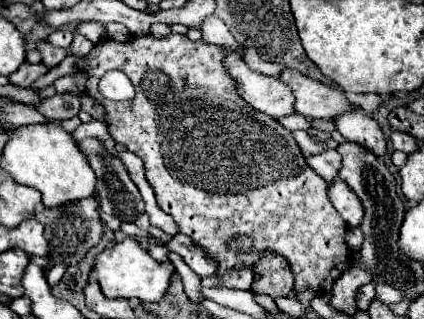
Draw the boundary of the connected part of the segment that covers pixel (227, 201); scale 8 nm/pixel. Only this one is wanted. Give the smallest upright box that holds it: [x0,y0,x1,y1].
[84,34,350,292]

